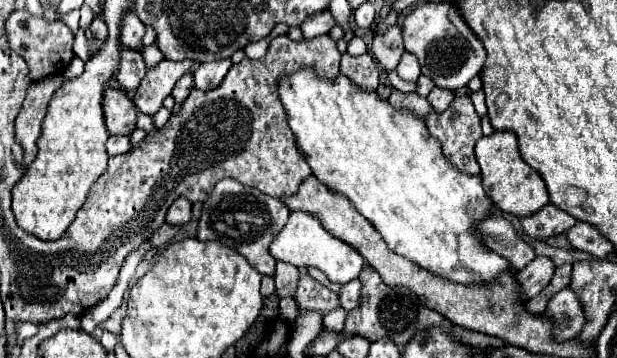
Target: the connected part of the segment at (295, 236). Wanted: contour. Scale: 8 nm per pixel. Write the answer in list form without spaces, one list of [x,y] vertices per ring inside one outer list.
[[[302,211],[290,213],[288,223],[274,237],[270,251],[272,251],[272,257],[276,261],[286,261],[286,263],[292,263],[296,267],[320,269],[332,283],[348,283],[348,281],[356,279],[366,265],[364,257],[360,257],[360,253],[356,253],[356,249],[352,249],[348,243],[340,241],[338,237],[330,235],[316,217],[306,215]]]

